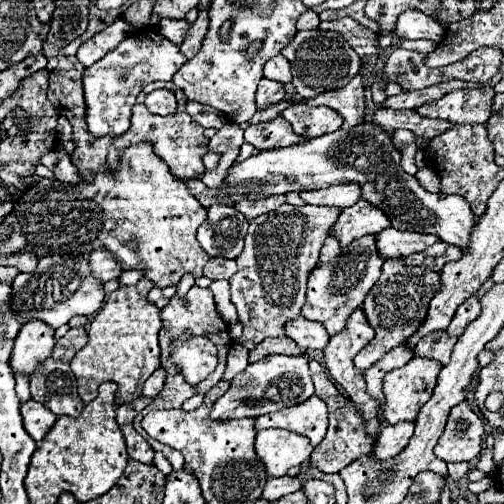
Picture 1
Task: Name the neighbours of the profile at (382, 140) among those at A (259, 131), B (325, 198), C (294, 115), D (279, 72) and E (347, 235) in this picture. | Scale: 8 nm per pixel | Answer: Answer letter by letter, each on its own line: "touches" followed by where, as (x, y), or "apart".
A: touches (282, 147)
B: touches (334, 184)
C: touches (325, 133)
D: apart
E: touches (379, 209)

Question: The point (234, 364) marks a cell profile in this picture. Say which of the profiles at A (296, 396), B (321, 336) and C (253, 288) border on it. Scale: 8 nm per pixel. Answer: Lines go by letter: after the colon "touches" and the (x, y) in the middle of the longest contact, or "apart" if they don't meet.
A: touches (239, 372)
B: apart
C: touches (243, 346)

